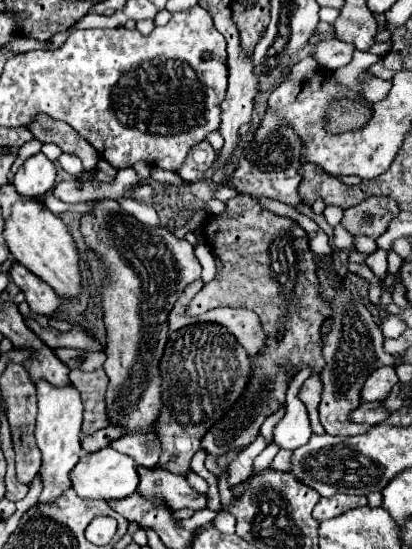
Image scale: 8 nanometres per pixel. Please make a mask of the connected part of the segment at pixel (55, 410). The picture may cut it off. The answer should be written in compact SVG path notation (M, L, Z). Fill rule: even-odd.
M48 381L36 383L38 393L38 419L36 419L36 443L42 451L42 467L40 475L44 481L44 491L40 495L40 501L54 501L66 487L70 487L68 473L78 463L82 453L82 401L80 393L74 389L74 385L56 387Z

